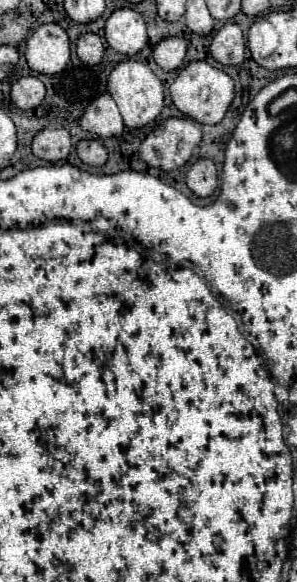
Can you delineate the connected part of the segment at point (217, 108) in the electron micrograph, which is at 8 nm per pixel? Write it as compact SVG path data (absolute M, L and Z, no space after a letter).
M189 62L179 72L179 76L175 78L169 92L171 92L173 104L185 116L193 118L199 124L217 124L217 122L223 120L223 116L227 114L227 110L229 110L229 106L233 102L235 86L233 86L233 80L225 72L213 68L211 64L207 64L207 62Z

